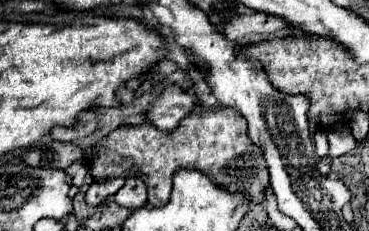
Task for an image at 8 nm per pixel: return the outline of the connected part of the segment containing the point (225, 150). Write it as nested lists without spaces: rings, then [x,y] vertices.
[[[229,108],[201,110],[185,116],[175,130],[163,132],[153,124],[119,126],[109,136],[101,138],[95,154],[87,160],[93,180],[103,182],[107,178],[139,176],[147,184],[149,206],[163,206],[171,196],[173,174],[179,168],[195,168],[205,172],[217,186],[229,192],[249,192],[251,200],[263,202],[263,188],[269,186],[269,172],[261,148],[249,142],[247,126],[241,114]]]

